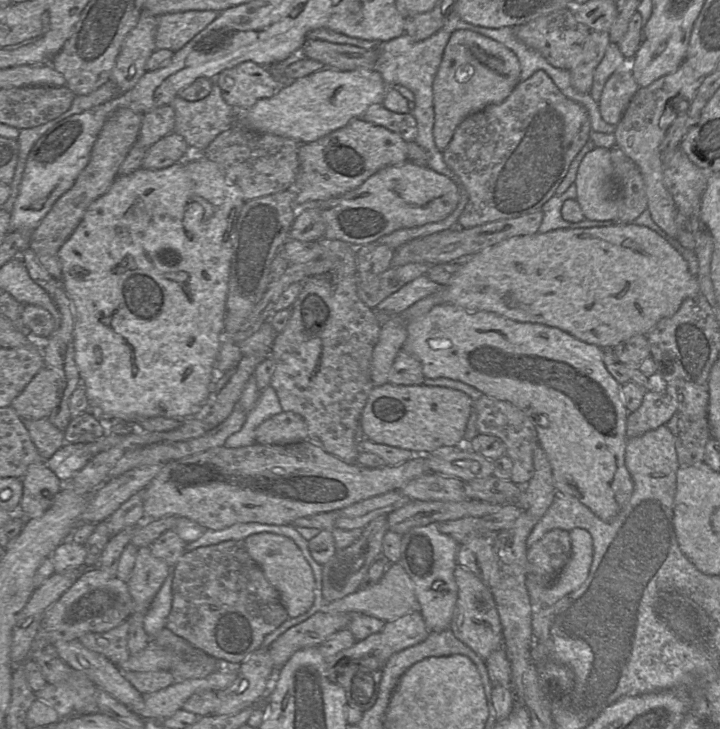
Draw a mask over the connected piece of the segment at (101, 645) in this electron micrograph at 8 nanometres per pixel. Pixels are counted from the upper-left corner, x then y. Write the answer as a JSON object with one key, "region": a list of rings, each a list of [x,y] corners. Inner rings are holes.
{"region":[[[127,620],[107,632],[87,633],[79,640],[87,649],[105,656],[120,669],[130,656]]]}

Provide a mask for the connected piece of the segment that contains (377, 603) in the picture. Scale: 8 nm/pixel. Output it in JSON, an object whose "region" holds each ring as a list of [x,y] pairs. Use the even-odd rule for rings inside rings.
{"region":[[[393,563],[388,565],[378,583],[369,588],[359,589],[342,599],[325,603],[321,612],[360,613],[388,622],[417,610],[418,602],[410,577],[400,563]]]}

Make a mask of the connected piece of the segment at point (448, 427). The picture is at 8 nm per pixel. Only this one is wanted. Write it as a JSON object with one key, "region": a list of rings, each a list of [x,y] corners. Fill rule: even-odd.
{"region":[[[393,385],[373,387],[361,414],[361,431],[365,438],[377,444],[430,454],[443,447],[464,444],[468,420],[474,401],[464,392],[422,385]]]}

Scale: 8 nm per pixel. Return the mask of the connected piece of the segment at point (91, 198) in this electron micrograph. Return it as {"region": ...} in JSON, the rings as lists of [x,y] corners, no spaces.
{"region":[[[128,108],[118,109],[108,118],[94,143],[87,166],[31,234],[31,250],[55,279],[60,281],[61,278],[61,262],[58,256],[61,246],[77,228],[89,206],[110,188],[118,176],[120,165],[138,138],[142,118],[142,114]]]}

